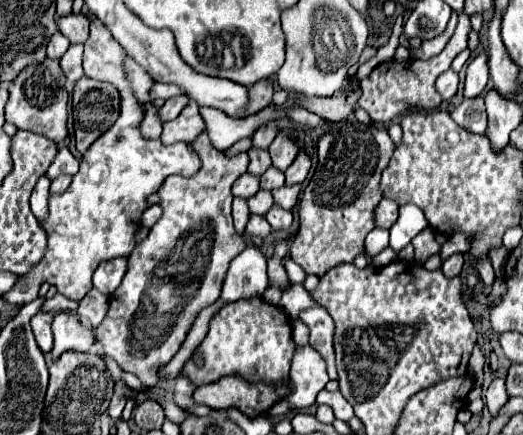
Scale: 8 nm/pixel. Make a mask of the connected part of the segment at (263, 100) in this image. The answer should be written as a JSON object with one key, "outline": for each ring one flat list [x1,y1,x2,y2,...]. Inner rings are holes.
{"outline":[[264,79,264,81,258,81,256,85,252,85,250,93,252,93,252,105,248,107,248,113,252,115,252,113,256,113,256,111,260,111,272,103,274,89,272,89,272,83]]}

